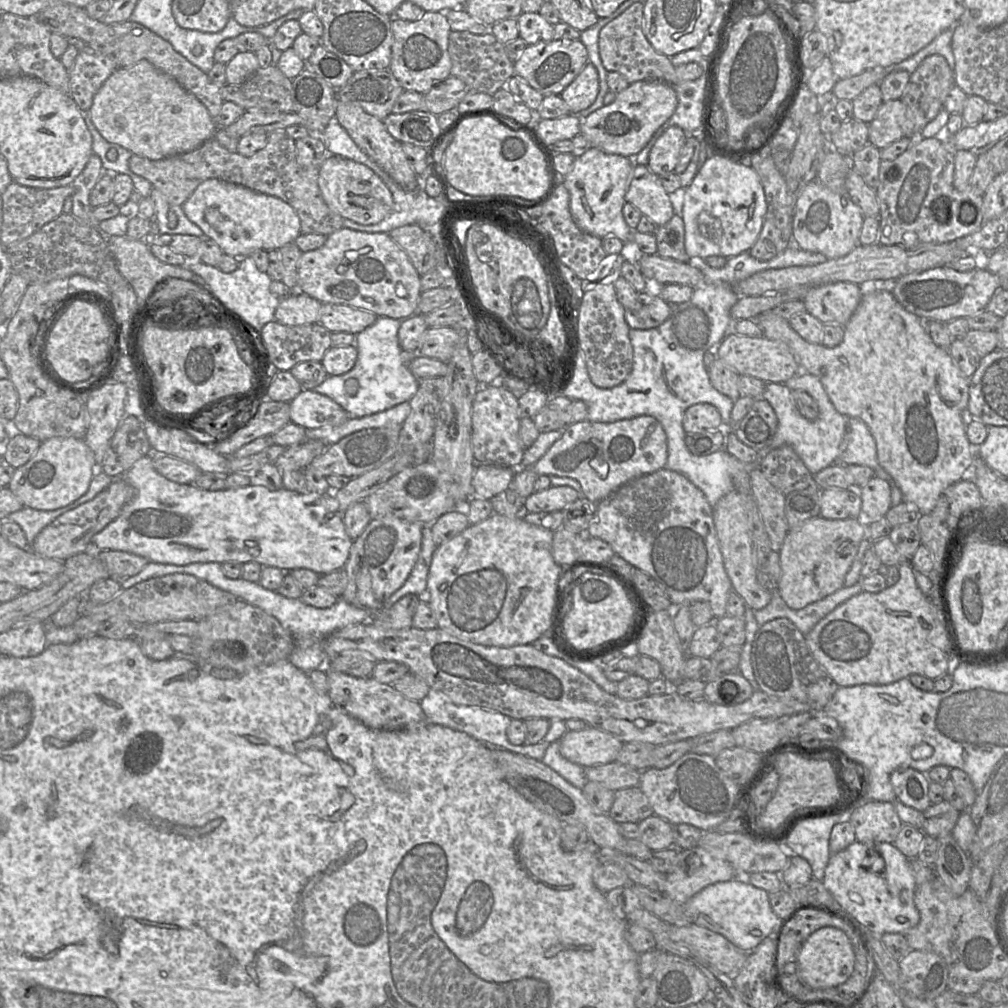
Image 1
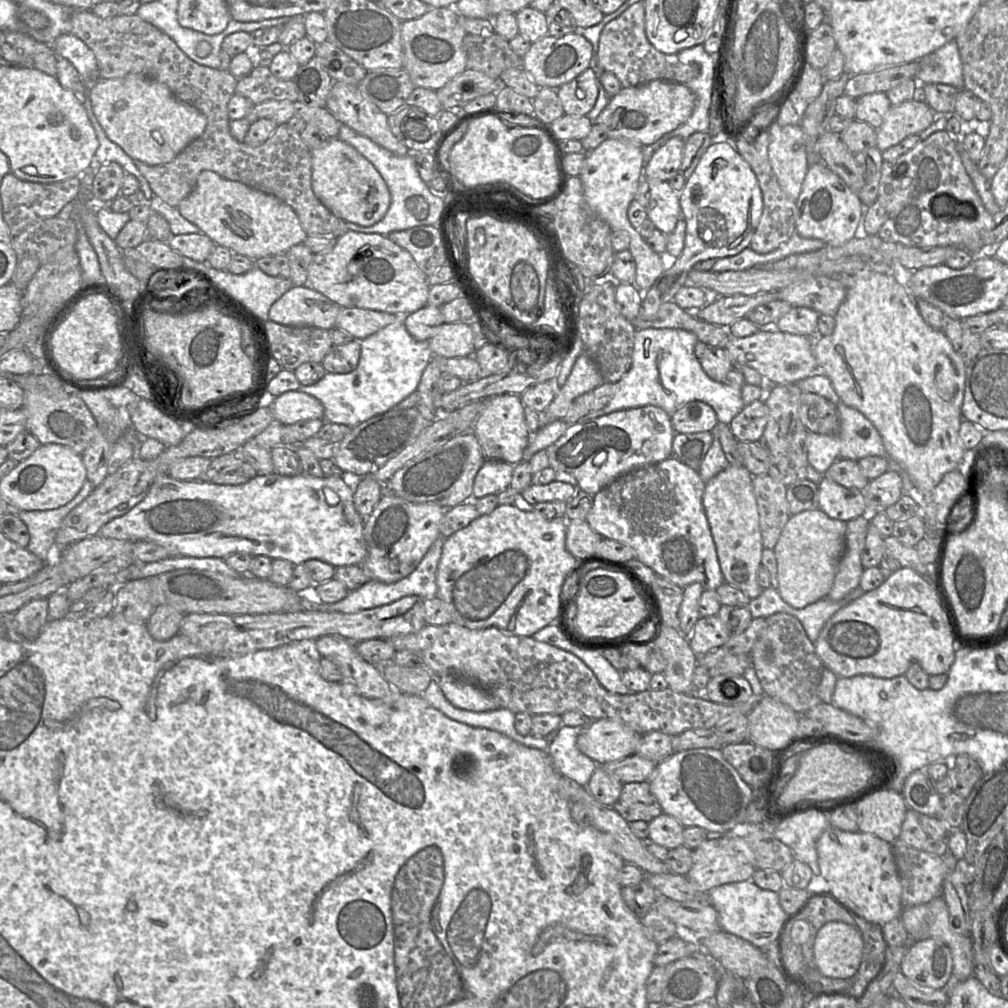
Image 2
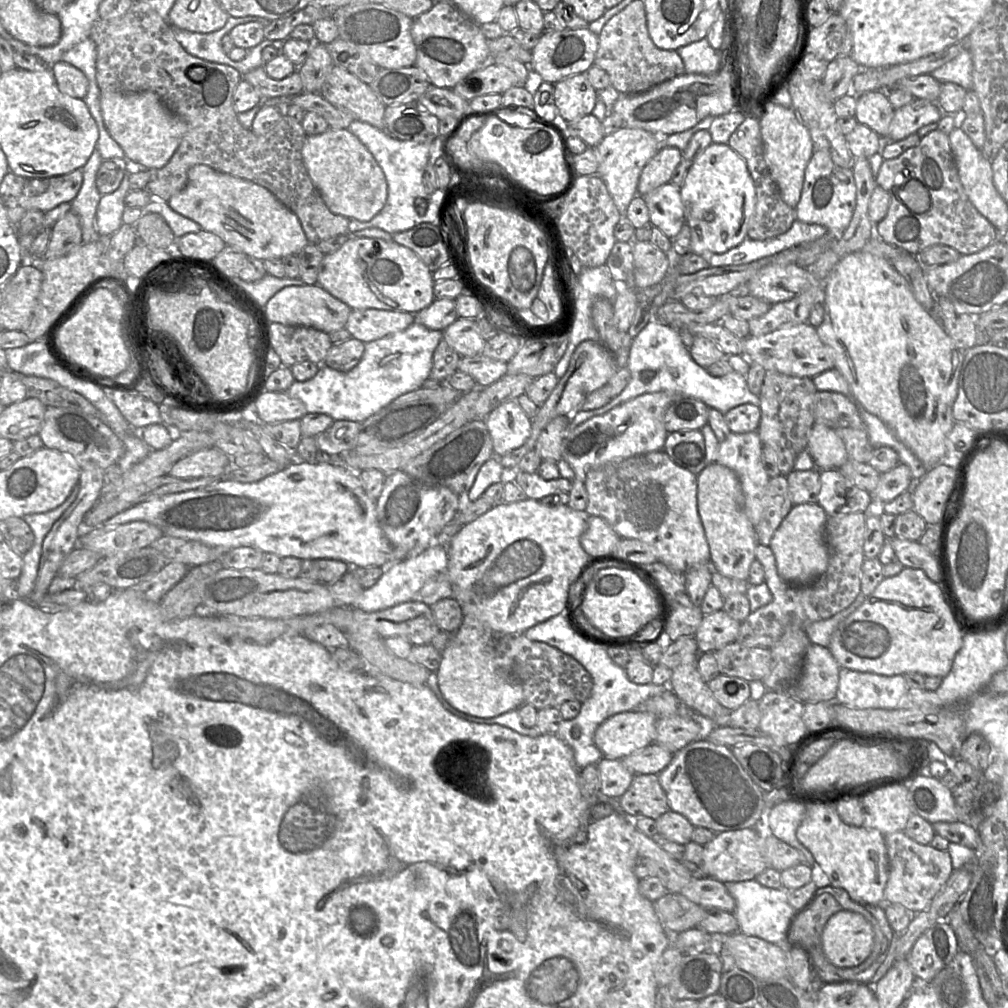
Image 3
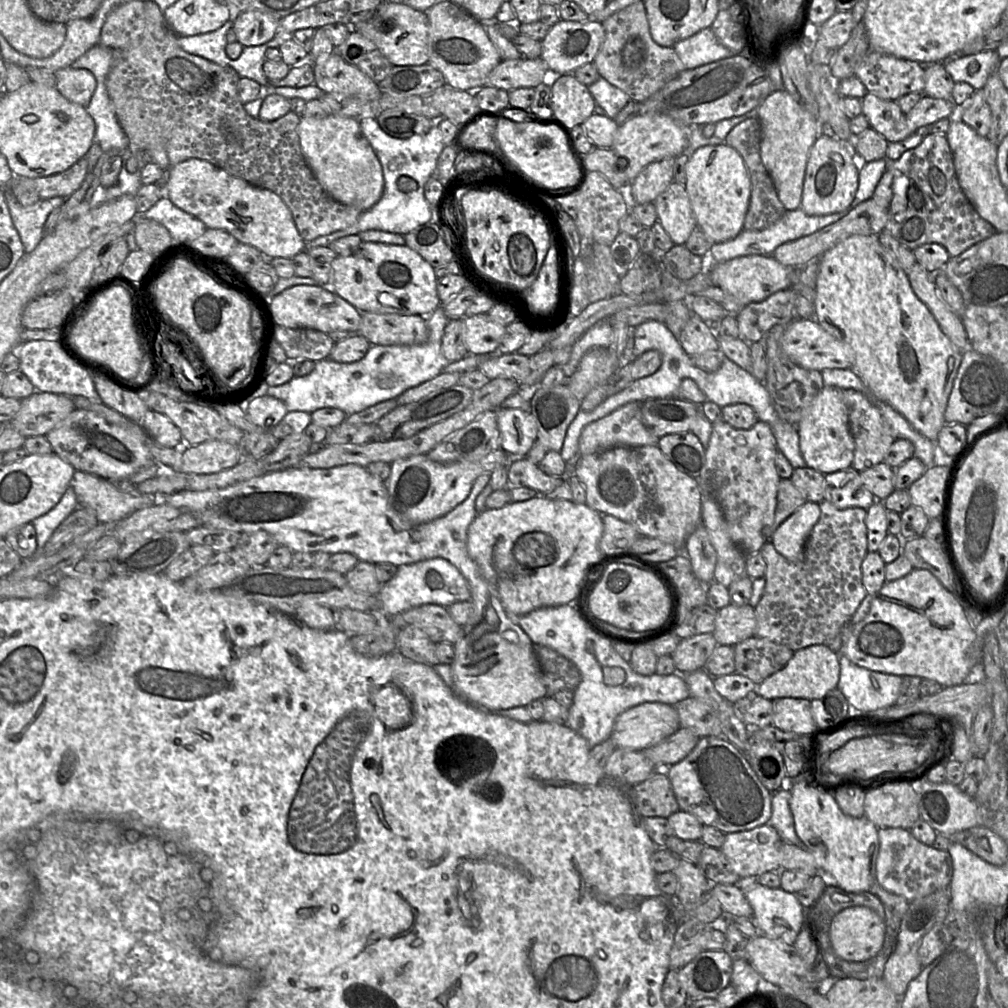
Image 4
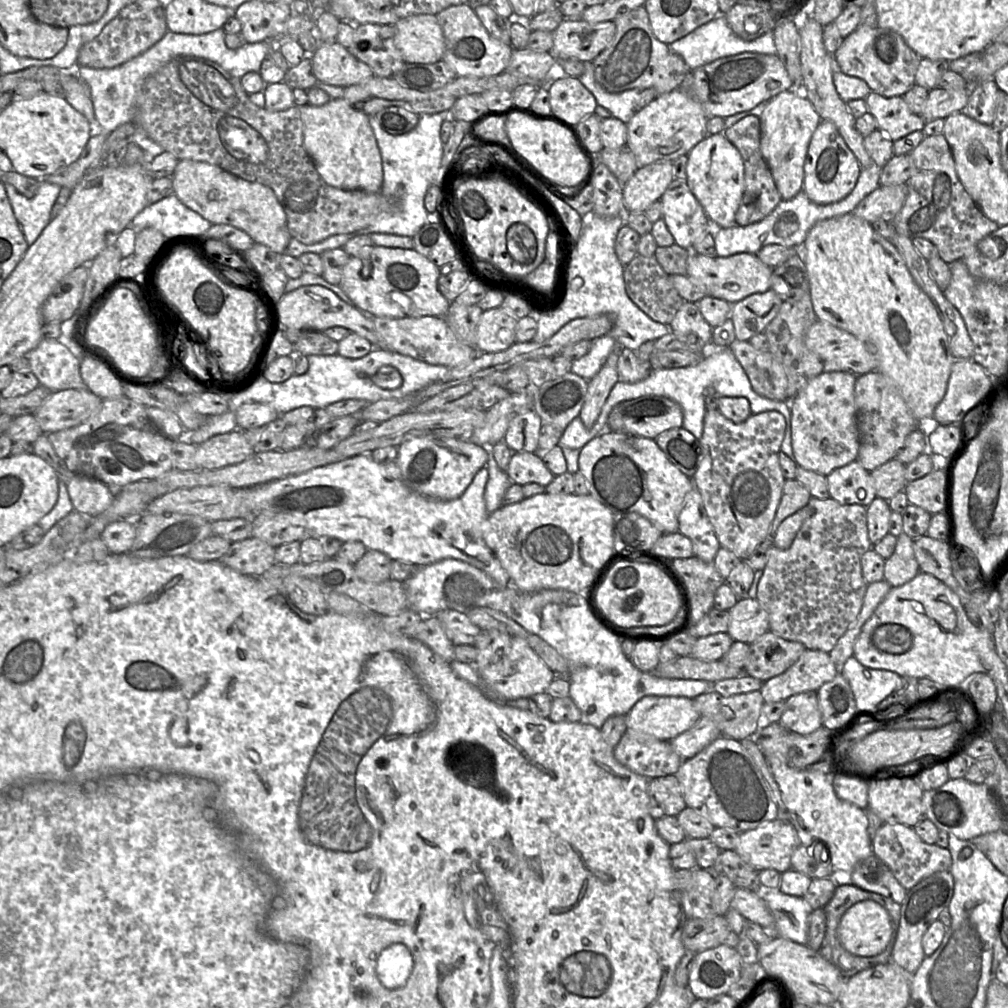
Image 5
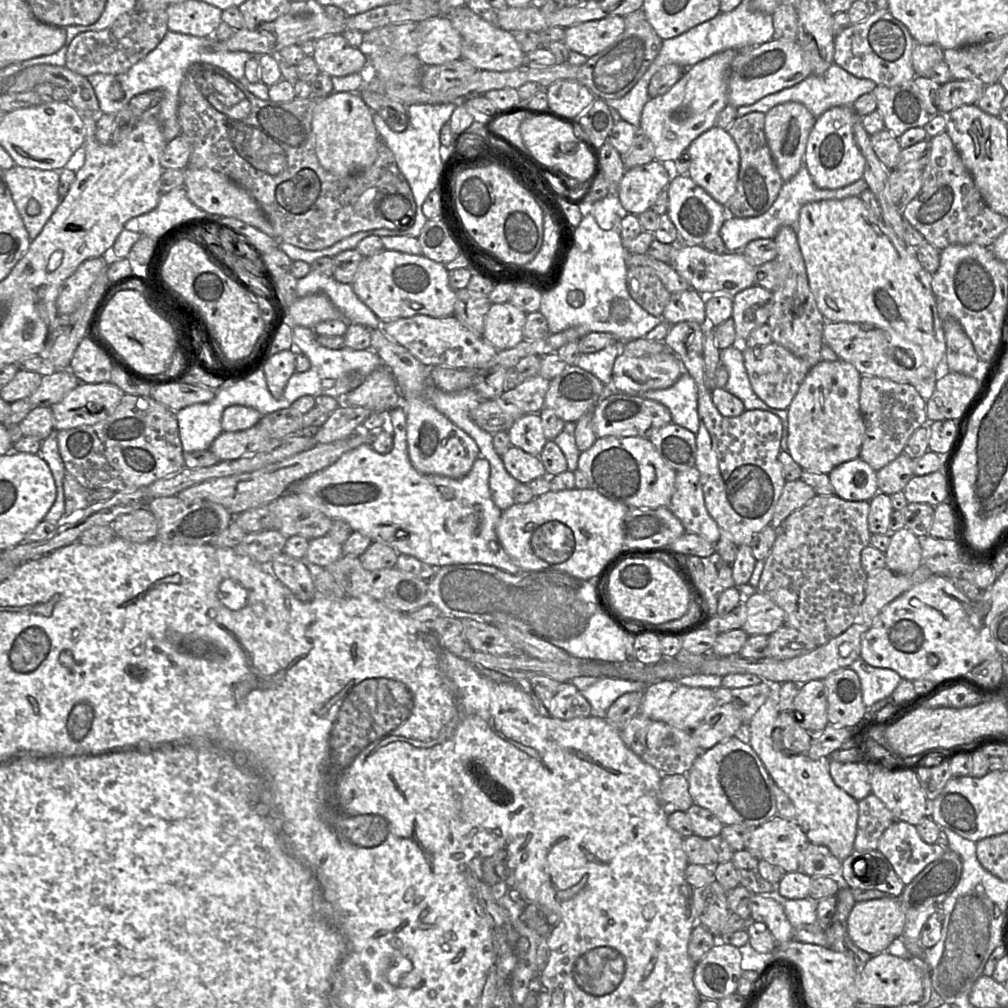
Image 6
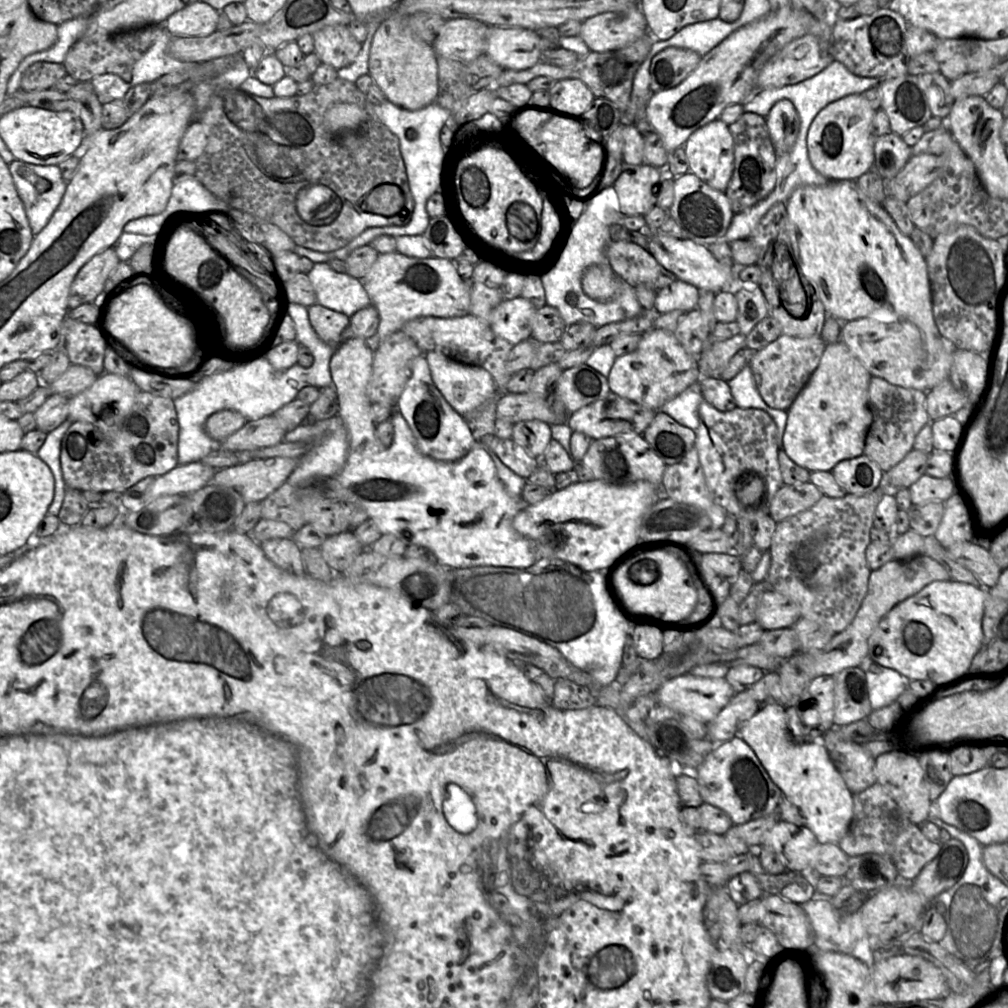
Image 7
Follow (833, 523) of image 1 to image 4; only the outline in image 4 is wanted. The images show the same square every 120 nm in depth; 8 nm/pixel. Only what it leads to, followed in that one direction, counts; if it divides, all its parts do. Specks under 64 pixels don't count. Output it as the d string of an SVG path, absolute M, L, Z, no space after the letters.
M806 501L795 510L775 531L772 544L788 561L802 560L806 541L820 518L819 503Z

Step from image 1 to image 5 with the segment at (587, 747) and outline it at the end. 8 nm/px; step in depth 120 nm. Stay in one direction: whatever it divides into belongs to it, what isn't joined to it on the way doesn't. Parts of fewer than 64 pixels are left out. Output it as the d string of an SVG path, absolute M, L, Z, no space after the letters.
M645 696L626 714L627 730L670 741L690 729L701 715L692 699L674 696Z

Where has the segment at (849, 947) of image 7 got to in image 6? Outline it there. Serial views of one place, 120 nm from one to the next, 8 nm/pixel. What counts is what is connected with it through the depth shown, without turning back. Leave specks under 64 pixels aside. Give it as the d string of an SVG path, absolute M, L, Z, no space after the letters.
M776 891L774 893L771 893L771 894L761 894L761 895L775 895L775 898L782 904L784 911L785 911L785 914L786 914L790 924L793 927L795 940L800 941L800 942L804 942L804 943L816 944L816 945L820 945L823 947L827 947L826 930L823 929L819 925L818 920L817 920L817 912L816 912L817 901L813 901L810 898L787 899L787 898L784 898L784 897L780 896L779 894L777 894Z

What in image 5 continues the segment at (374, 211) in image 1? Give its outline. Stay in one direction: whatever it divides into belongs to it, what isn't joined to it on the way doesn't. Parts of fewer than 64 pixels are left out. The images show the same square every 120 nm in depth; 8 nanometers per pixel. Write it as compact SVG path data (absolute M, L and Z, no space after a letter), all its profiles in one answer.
M344 98L330 99L322 106L299 106L304 124L304 148L324 181L342 190L379 192L383 183L382 158L377 140L369 123L369 116L351 106Z

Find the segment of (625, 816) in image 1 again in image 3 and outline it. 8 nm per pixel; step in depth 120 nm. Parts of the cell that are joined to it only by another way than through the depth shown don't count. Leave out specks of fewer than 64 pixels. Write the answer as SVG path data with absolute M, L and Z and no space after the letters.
M656 774L634 775L626 792L617 800L617 808L629 819L658 819L670 811L669 803Z

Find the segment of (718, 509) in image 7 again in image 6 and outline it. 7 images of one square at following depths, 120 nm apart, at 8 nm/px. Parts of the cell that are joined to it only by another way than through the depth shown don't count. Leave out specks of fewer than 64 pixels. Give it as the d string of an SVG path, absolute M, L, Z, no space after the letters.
M695 466L687 470L676 471L675 489L669 508L680 520L686 533L697 534L713 544L718 542L720 538L720 529L705 506L704 494L700 484L700 472Z

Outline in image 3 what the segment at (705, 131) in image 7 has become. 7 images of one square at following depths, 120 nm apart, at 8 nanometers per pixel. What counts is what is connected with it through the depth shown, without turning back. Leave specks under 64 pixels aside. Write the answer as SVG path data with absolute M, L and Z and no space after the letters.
M711 143L692 163L680 188L685 221L691 230L690 251L702 255L706 251L725 253L747 238L748 224L754 214L756 193L745 160L728 144Z

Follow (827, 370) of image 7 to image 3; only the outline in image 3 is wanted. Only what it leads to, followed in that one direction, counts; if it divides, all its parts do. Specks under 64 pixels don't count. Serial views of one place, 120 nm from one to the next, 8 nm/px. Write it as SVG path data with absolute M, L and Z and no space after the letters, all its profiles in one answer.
M823 424L813 425L806 450L819 470L839 469L849 459L841 437Z

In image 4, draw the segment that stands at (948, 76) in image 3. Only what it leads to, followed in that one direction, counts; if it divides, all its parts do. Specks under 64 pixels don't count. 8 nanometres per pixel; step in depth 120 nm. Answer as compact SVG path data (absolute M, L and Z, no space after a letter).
M986 50L949 60L944 67L955 83L966 82L978 90L983 88L989 76L997 71L1000 60L996 50Z

